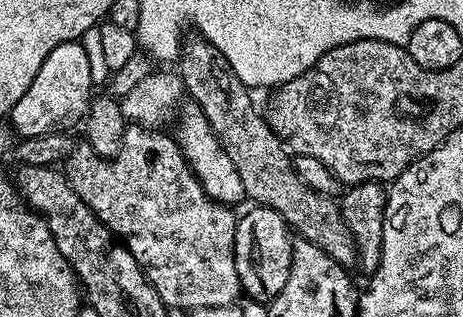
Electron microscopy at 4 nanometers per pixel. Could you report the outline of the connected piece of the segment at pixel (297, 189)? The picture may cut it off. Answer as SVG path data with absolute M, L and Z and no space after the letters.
M195 36L192 42L182 43L178 64L177 73L182 79L186 97L191 97L199 105L198 113L237 168L246 197L252 203L277 211L298 237L321 248L330 258L337 260L337 264L344 268L354 267L357 262L355 241L339 210L338 201L315 192L309 188L309 184L299 179L283 141L271 131L266 117L260 111L259 114L255 111L247 95L250 94L248 87L227 69L221 52L204 37Z

